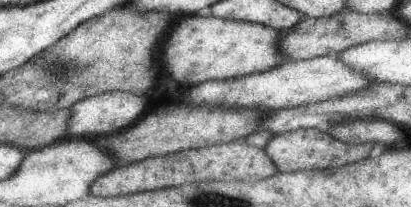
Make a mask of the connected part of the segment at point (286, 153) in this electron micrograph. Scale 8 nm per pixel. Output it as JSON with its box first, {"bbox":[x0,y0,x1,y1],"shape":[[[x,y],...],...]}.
{"bbox":[263,127,372,171],"shape":[[[309,127],[307,129],[296,129],[289,133],[282,133],[271,137],[263,147],[265,155],[273,162],[279,171],[297,171],[297,169],[326,170],[349,163],[355,163],[359,159],[369,158],[372,143],[351,145],[333,139],[325,132],[325,128]]]}

